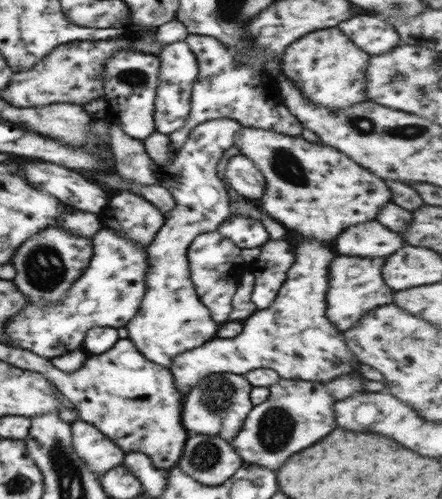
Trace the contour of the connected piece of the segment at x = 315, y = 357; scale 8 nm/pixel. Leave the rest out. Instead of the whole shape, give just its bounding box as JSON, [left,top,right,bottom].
[170,237,359,397]

